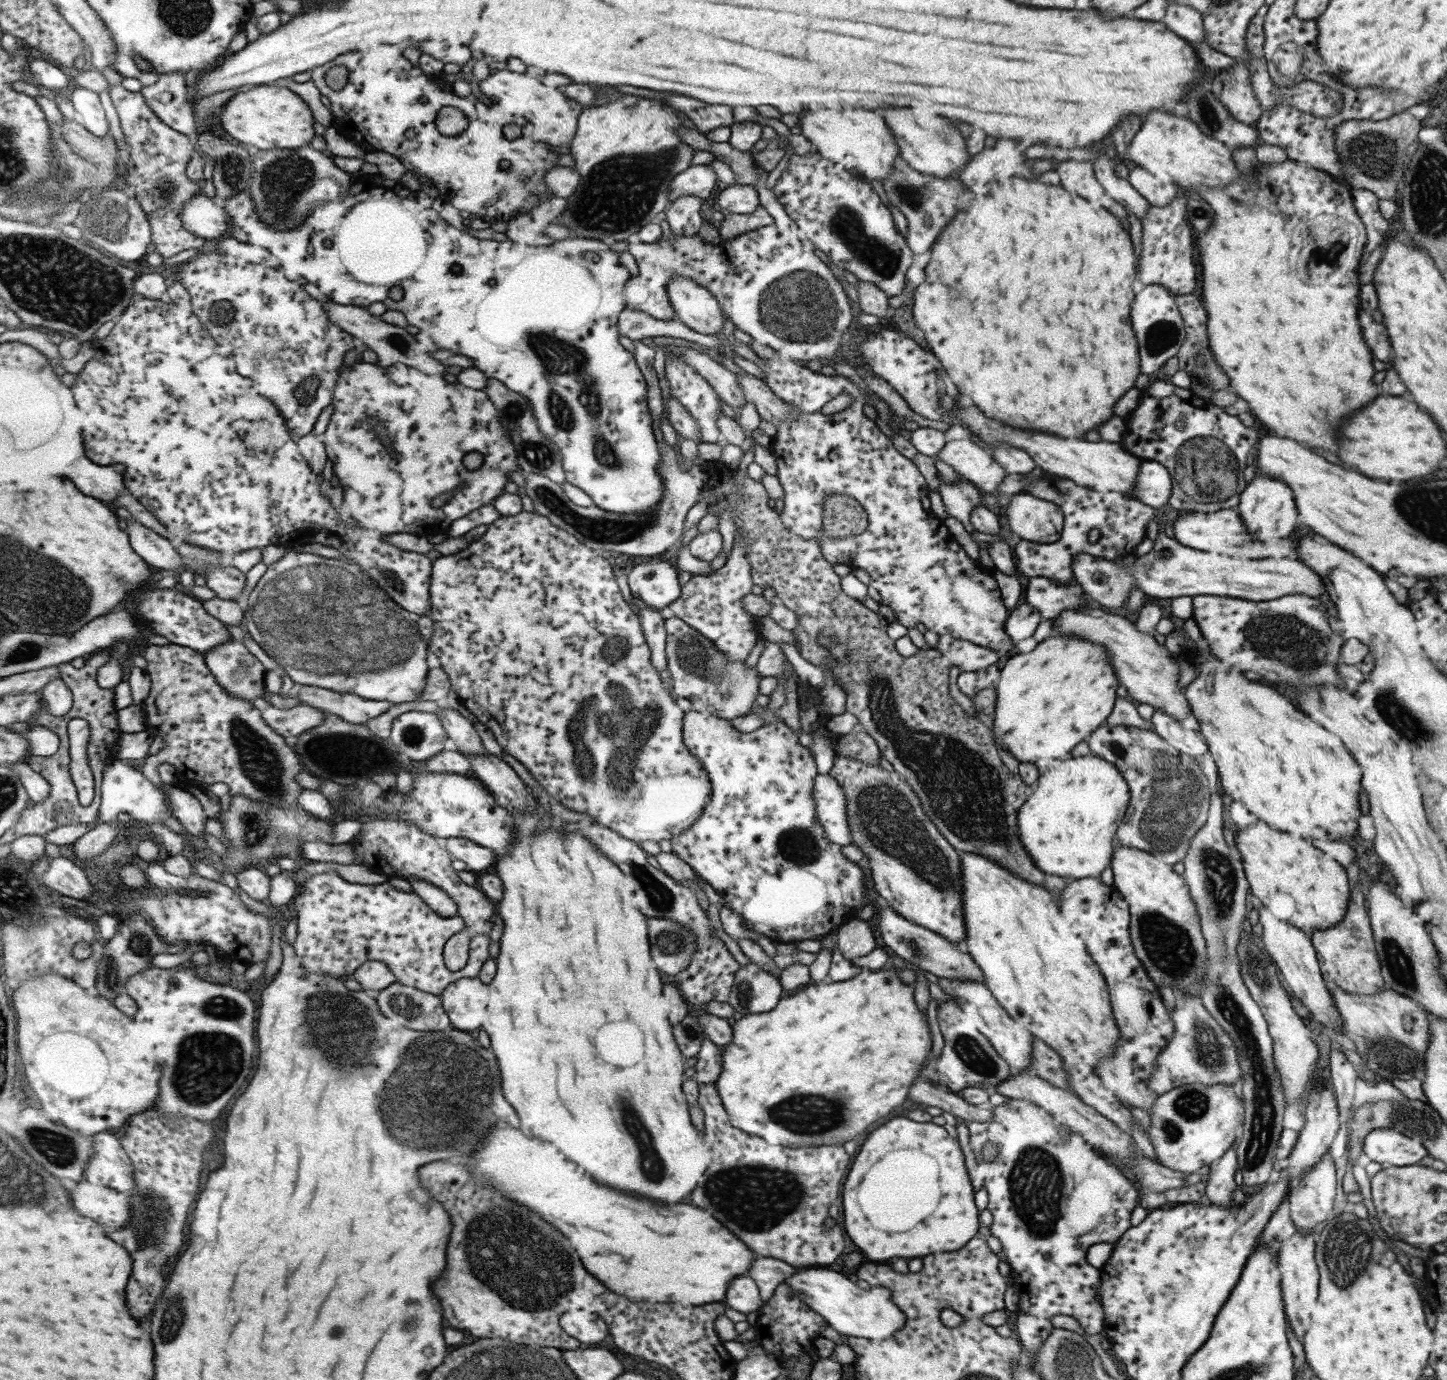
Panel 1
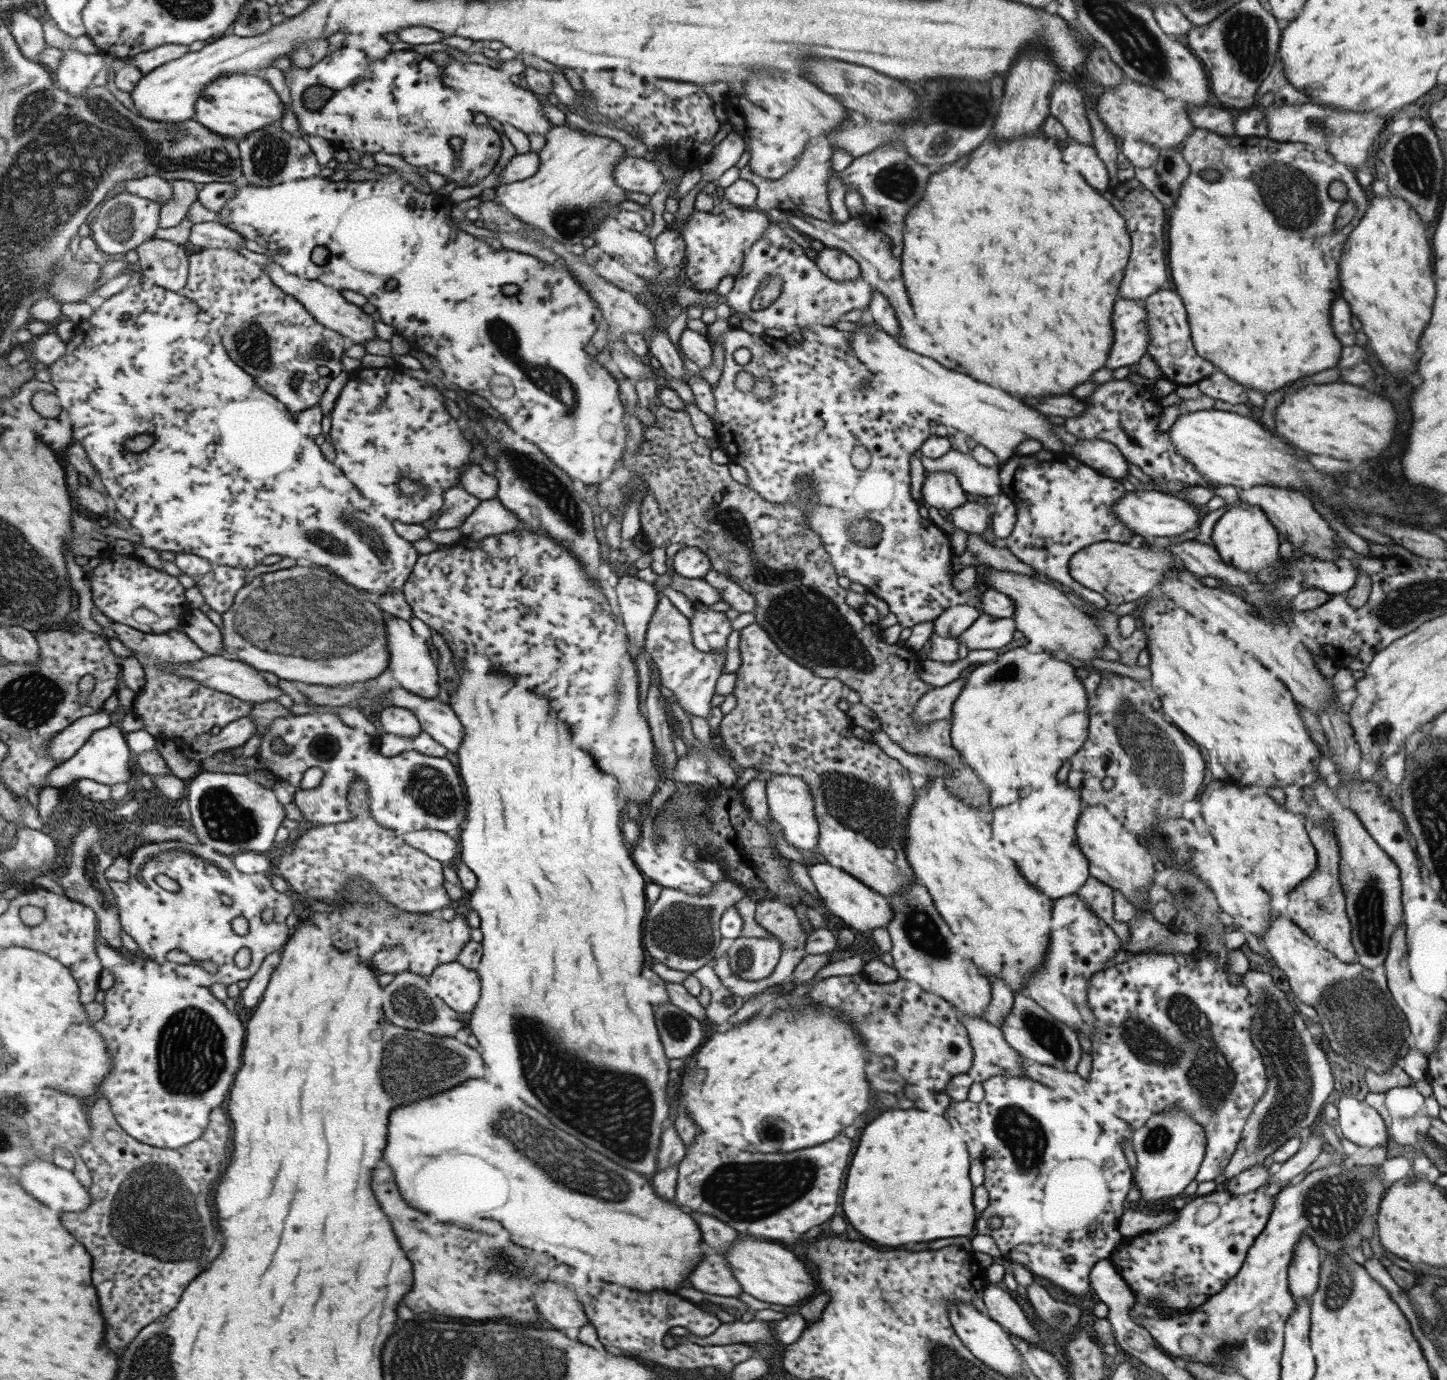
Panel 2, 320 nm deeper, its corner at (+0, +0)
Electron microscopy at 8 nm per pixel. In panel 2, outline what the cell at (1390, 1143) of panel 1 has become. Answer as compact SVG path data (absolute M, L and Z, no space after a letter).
M1349 1094L1339 1098L1336 1108L1337 1126L1347 1140L1358 1147L1385 1147L1389 1148L1388 1152L1392 1151L1394 1145L1377 1111Z

